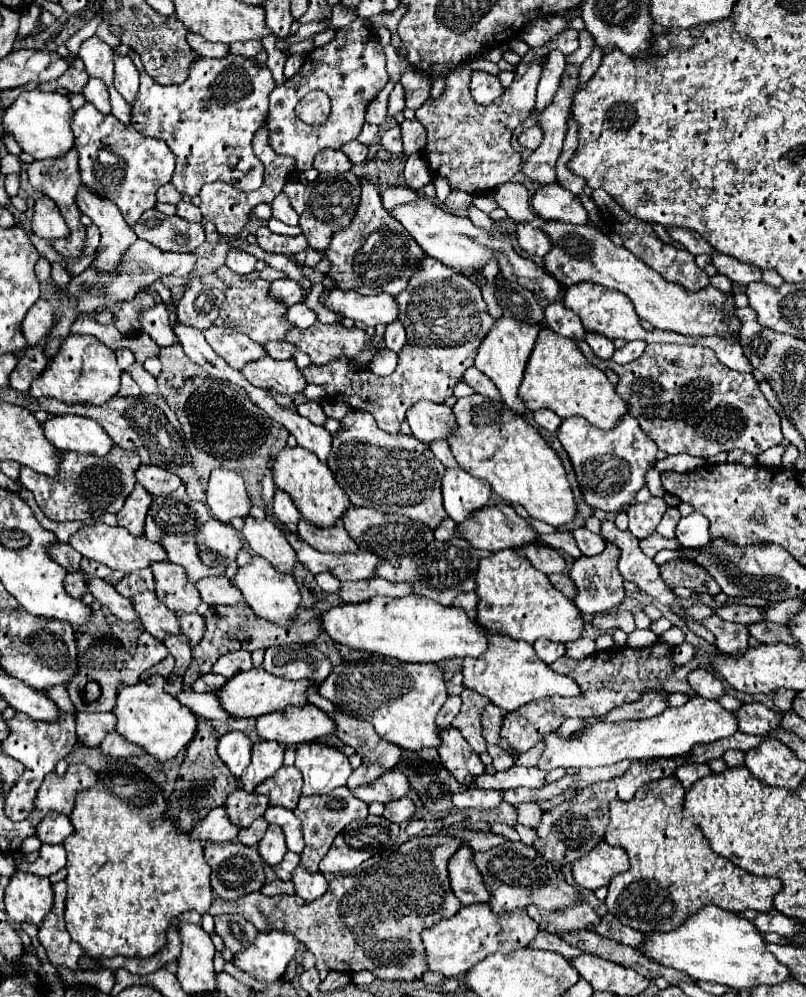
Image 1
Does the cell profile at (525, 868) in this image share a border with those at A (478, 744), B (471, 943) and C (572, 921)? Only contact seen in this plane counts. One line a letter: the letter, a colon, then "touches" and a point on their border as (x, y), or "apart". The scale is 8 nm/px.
A: apart
B: touches (504, 912)
C: touches (552, 911)

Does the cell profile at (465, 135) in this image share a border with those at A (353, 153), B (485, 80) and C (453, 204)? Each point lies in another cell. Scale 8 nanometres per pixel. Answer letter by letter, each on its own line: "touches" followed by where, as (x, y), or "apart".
A: apart
B: touches (473, 98)
C: touches (463, 190)

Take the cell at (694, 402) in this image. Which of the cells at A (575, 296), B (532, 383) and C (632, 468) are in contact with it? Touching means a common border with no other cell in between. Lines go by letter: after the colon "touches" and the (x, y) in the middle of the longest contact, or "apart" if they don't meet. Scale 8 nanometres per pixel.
A: touches (672, 342)
B: touches (622, 399)
C: touches (644, 431)

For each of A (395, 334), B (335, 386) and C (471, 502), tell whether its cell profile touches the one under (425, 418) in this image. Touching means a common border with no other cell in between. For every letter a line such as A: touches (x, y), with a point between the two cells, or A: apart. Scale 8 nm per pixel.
A: apart
B: touches (421, 400)
C: apart

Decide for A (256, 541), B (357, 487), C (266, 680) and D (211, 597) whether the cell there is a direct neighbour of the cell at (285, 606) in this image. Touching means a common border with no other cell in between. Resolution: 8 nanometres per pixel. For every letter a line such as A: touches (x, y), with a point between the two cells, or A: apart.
A: touches (273, 565)
B: apart
C: apart
D: touches (239, 589)

